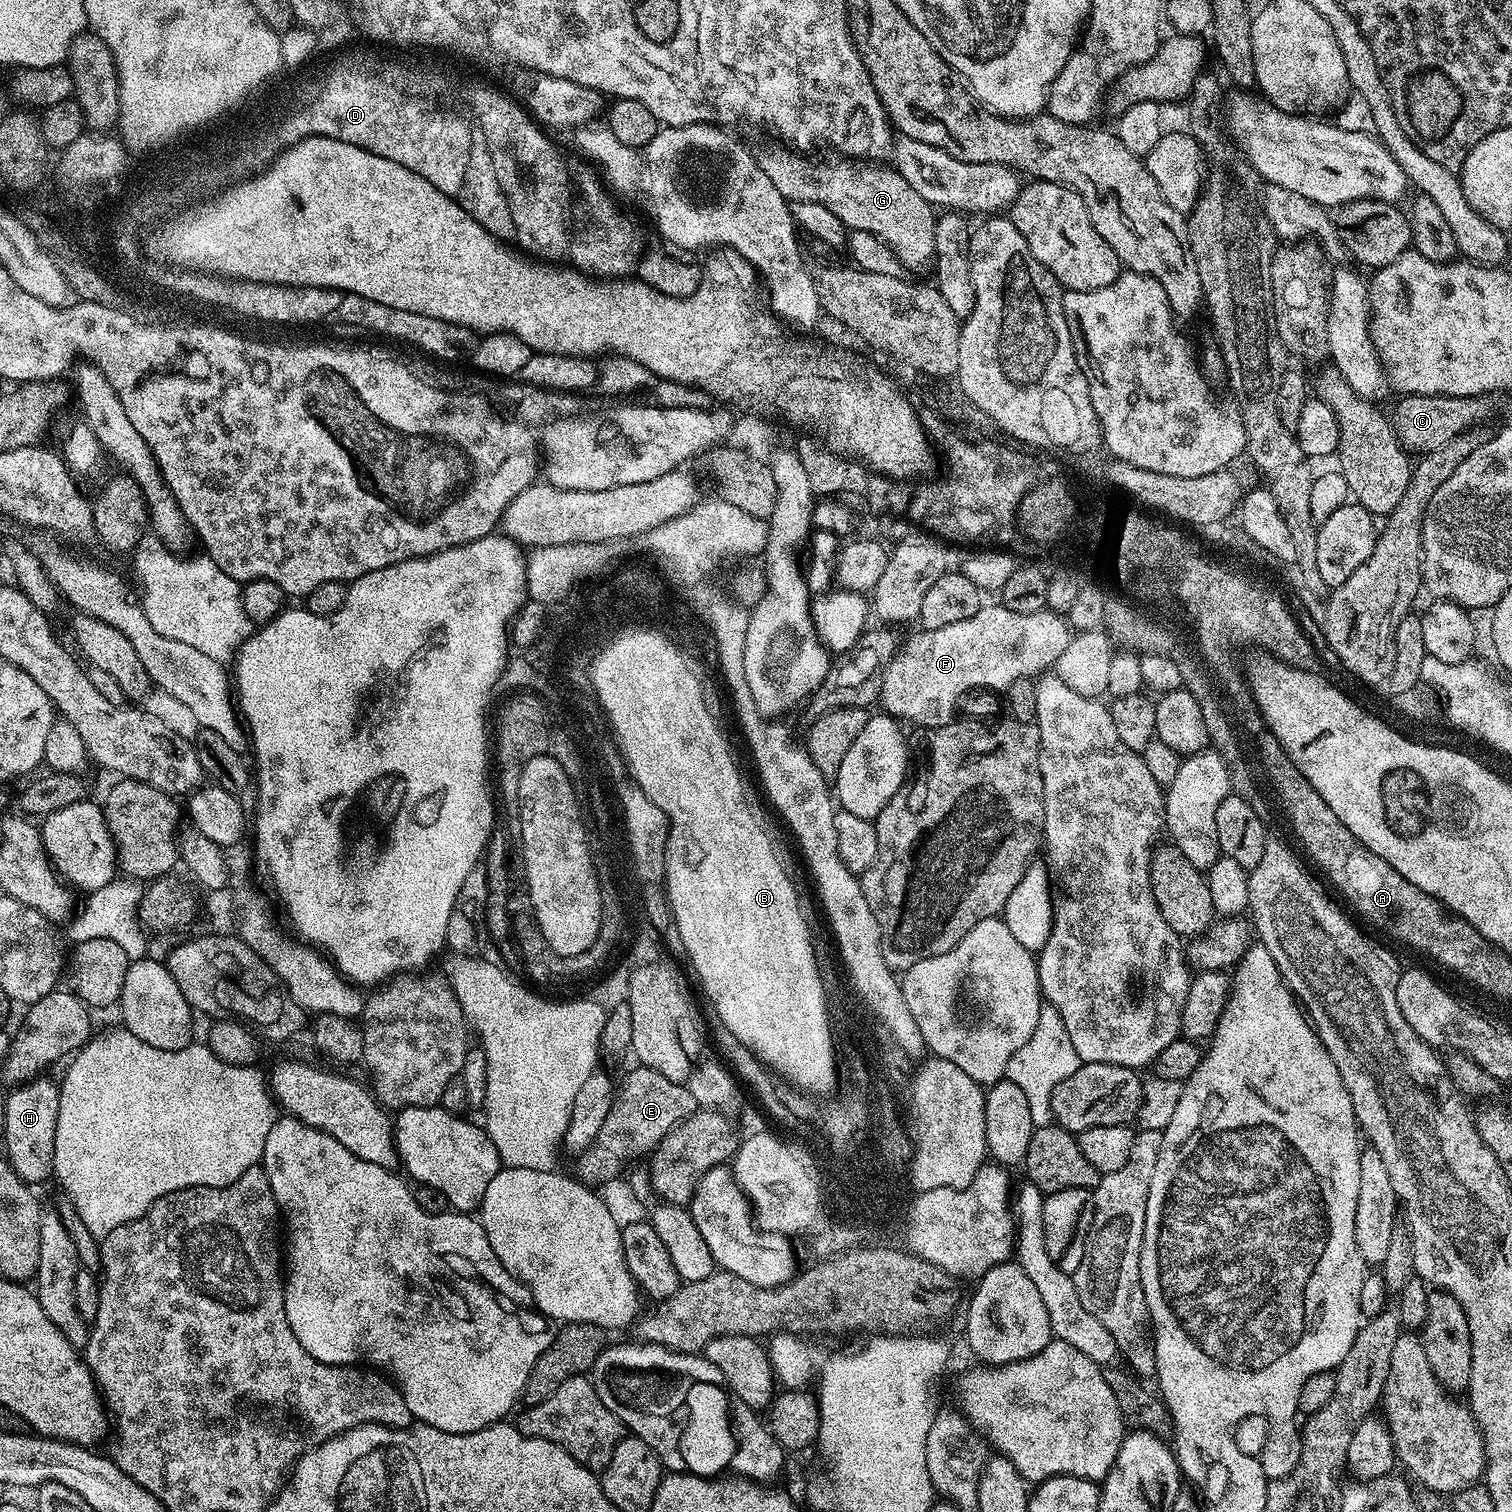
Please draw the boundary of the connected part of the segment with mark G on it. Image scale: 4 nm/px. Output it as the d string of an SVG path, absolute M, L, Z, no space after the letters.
M783 147L776 148L773 152L759 153L758 159L762 170L766 174L766 178L770 178L770 182L774 182L774 186L778 189L778 194L782 194L784 199L789 202L795 202L801 200L802 202L818 202L822 206L826 206L826 210L830 210L840 219L841 224L844 225L845 229L851 230L852 232L869 232L871 236L876 237L877 240L886 245L886 247L894 253L894 255L900 259L901 265L905 269L908 268L924 268L933 263L934 260L934 226L936 225L936 217L938 215L937 209L932 207L930 202L926 202L926 198L922 198L922 194L918 194L918 190L914 190L914 186L910 186L910 182L906 182L906 178L902 178L902 174L898 174L895 169L891 167L880 168L884 166L877 166L872 162L851 162L847 159L839 159L838 164L816 164L812 165L810 161L803 160L801 153L796 150L785 150Z

